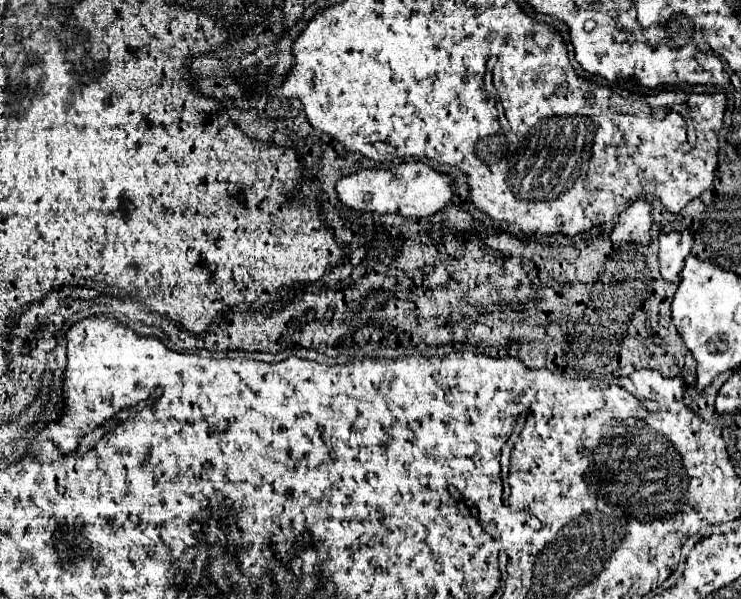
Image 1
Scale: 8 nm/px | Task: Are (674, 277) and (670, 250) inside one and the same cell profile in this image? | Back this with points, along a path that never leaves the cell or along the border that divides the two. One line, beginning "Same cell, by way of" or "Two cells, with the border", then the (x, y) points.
Same cell, by way of (673, 270)

